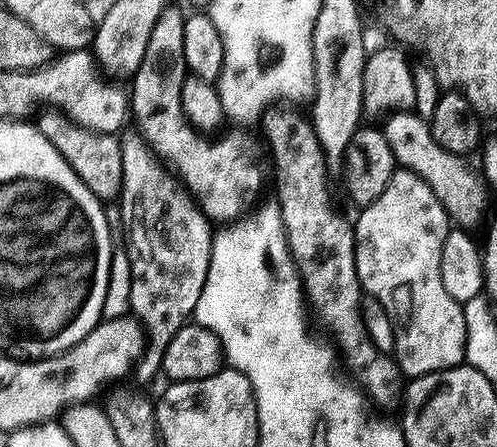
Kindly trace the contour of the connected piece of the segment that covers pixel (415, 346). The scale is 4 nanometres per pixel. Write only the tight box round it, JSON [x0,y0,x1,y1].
[355,168,466,379]

